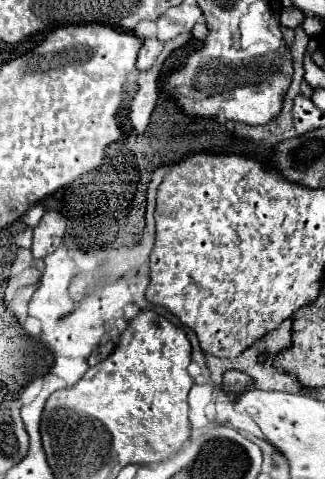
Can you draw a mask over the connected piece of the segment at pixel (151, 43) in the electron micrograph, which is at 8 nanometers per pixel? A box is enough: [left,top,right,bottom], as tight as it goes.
[136,39,162,71]

